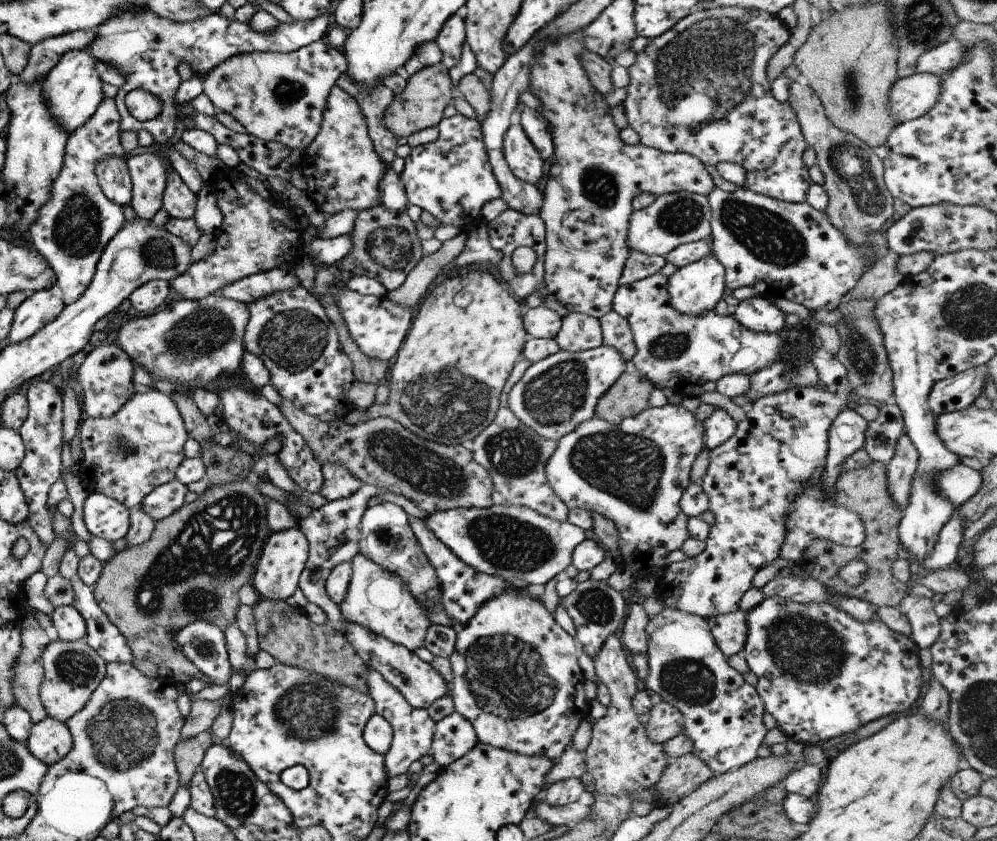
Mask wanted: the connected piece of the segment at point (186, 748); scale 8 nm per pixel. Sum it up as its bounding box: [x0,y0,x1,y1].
[173,731,212,787]

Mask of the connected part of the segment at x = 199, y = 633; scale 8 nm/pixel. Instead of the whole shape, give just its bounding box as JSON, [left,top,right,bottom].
[175,621,232,687]

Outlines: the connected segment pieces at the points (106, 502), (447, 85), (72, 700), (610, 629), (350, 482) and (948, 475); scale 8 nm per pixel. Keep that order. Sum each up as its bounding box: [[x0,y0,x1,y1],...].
[[83,493,130,543],[383,62,454,138],[40,637,105,723],[560,580,626,660],[319,463,361,501],[935,463,981,508]]

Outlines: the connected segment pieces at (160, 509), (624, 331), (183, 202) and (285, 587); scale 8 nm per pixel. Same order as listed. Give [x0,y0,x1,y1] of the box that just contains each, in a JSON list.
[[140,478,188,521],[600,310,637,360],[163,167,197,219],[252,527,309,601]]

